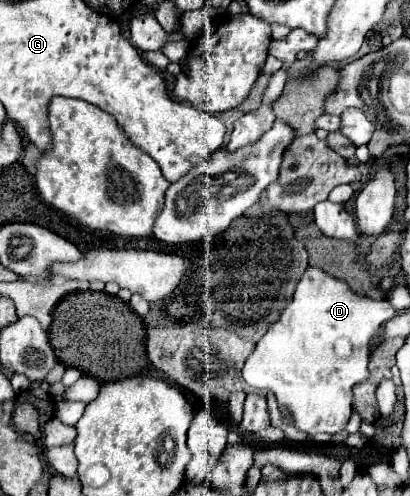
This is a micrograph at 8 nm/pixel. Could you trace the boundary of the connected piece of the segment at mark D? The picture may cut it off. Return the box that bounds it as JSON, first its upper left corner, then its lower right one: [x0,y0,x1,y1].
[242,268,394,438]

